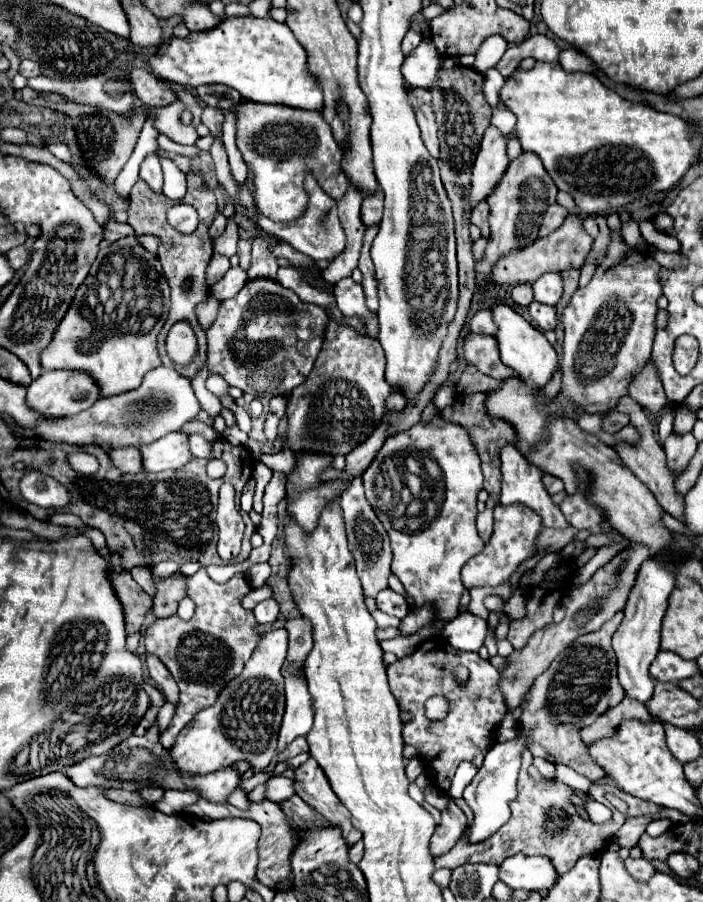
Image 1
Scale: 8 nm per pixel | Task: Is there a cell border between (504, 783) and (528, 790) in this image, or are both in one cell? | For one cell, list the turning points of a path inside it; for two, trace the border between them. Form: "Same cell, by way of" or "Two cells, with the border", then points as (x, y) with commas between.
Two cells, with the border (489, 836), (495, 834), (511, 817), (509, 804), (510, 801), (513, 801), (518, 796), (516, 785), (524, 752)

